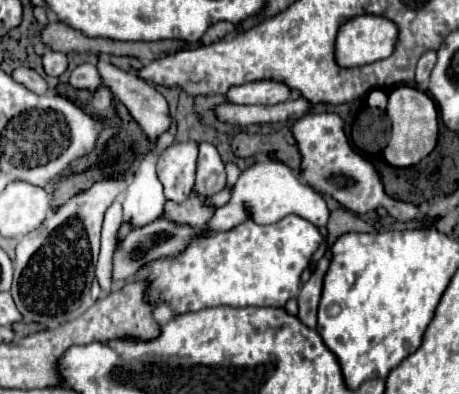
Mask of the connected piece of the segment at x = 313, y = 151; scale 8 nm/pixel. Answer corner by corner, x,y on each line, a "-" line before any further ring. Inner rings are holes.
309,113
303,119
295,121
291,131
295,135
295,141
299,145
301,153
301,165
299,165
299,177
303,183
311,185
323,195
333,197
339,201
345,209
363,215
369,211
375,211
379,207
385,207
391,217
397,221
413,221
417,217
417,207
401,201
393,201
385,189
379,171
375,165
361,157
357,151
351,149
345,131
343,131
343,119
337,113

